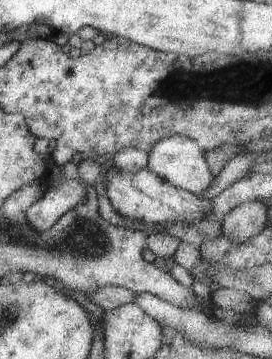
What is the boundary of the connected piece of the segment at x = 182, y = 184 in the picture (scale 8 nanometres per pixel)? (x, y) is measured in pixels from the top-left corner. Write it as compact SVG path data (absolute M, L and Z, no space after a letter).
M178 134L164 137L164 139L156 141L150 147L146 167L154 175L158 175L160 179L167 181L170 185L193 194L199 194L208 189L212 179L215 177L210 171L208 163L206 163L206 157L204 157L202 148L198 147L198 144L194 143L192 139Z

